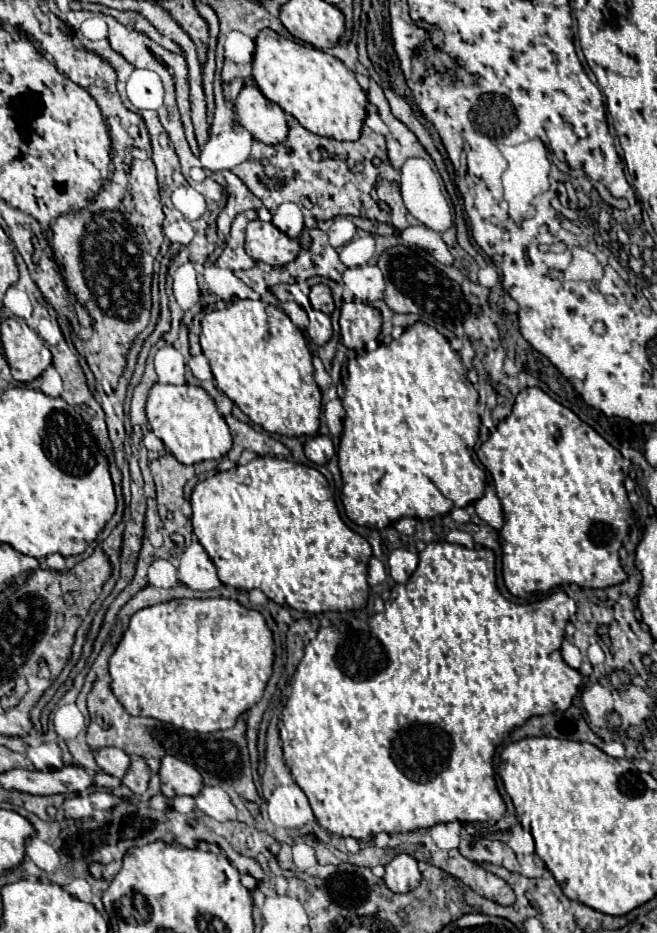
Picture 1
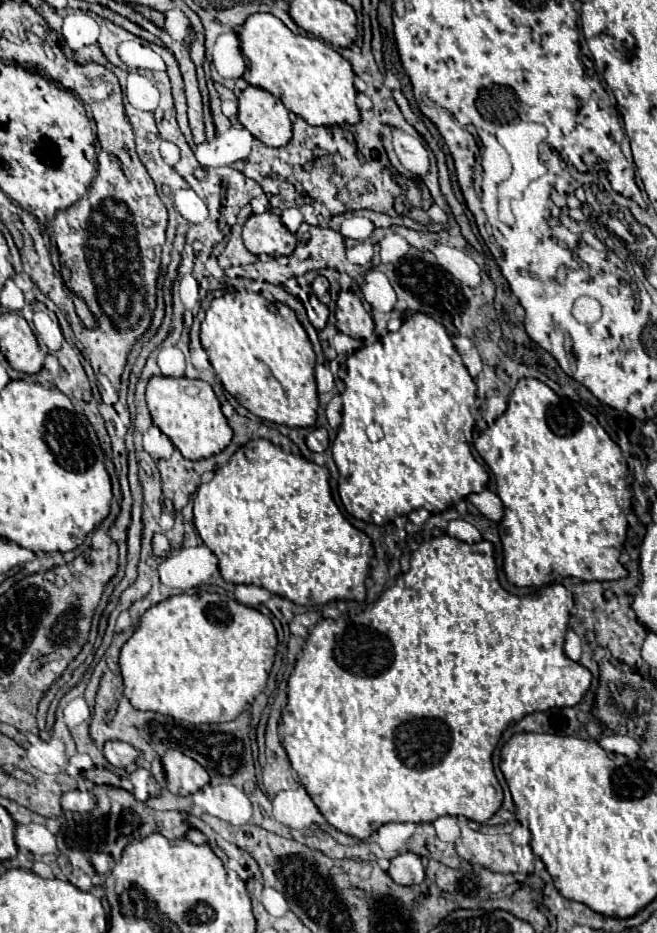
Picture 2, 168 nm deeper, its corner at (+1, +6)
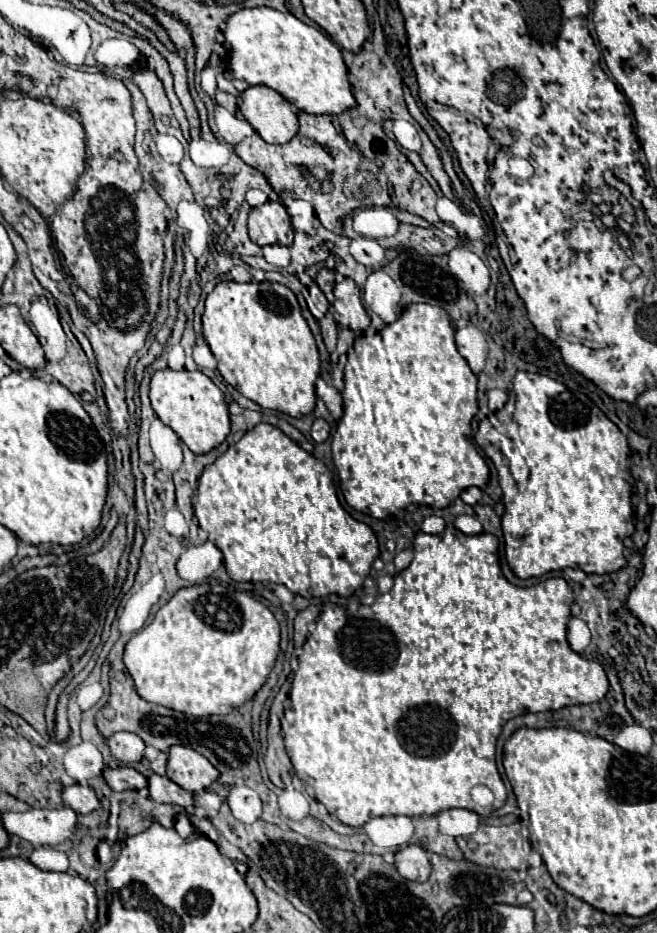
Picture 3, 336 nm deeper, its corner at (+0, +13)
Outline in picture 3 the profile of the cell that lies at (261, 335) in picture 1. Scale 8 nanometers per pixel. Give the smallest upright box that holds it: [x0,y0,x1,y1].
[202,281,320,417]

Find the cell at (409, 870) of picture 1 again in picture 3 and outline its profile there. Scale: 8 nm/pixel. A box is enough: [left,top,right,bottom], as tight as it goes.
[394,845,430,881]

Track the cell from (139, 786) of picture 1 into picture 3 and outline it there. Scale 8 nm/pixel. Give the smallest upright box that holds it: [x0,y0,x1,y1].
[148,775,192,807]

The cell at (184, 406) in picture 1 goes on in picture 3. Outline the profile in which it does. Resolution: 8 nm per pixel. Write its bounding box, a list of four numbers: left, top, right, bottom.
[150,371,230,453]

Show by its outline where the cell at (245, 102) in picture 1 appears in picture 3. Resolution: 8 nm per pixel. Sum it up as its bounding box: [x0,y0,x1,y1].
[240,85,298,143]

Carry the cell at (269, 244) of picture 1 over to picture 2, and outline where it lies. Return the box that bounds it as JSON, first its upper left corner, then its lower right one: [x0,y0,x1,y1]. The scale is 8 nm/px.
[243,210,295,256]

